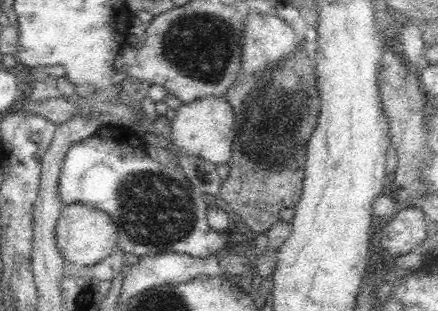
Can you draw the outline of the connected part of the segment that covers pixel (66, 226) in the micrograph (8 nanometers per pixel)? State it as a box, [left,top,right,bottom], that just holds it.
[55,203,118,267]

